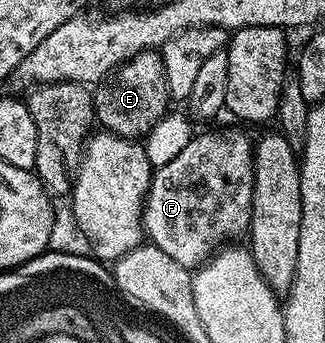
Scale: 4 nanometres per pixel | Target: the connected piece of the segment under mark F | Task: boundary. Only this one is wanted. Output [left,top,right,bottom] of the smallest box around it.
[143,132,253,270]

